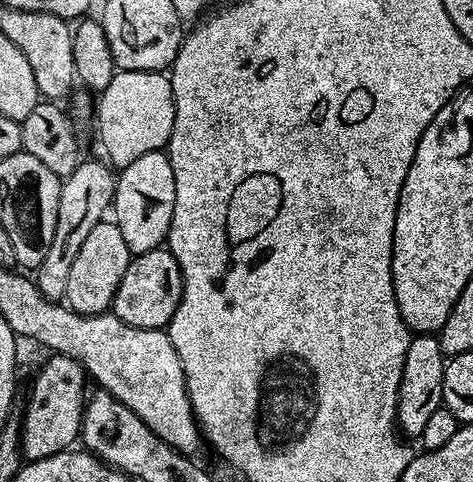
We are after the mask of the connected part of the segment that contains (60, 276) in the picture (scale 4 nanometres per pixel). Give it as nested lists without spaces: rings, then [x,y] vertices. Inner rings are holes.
[[[84,159],[77,166],[77,170],[73,170],[73,174],[69,174],[62,181],[53,242],[49,246],[49,254],[45,254],[45,262],[41,262],[37,269],[39,293],[49,301],[59,302],[66,297],[73,258],[81,254],[81,246],[85,243],[89,230],[93,230],[93,226],[97,226],[108,215],[115,199],[116,173],[110,164],[99,160]]]

